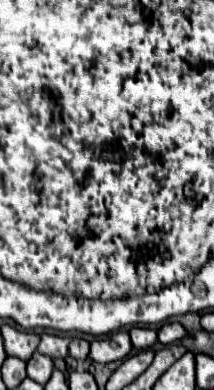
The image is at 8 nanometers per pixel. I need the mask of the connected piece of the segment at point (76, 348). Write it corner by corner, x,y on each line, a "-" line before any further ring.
74,338
70,342
70,356
76,358
76,360
86,360
88,358
88,352
90,352
90,344
82,338

